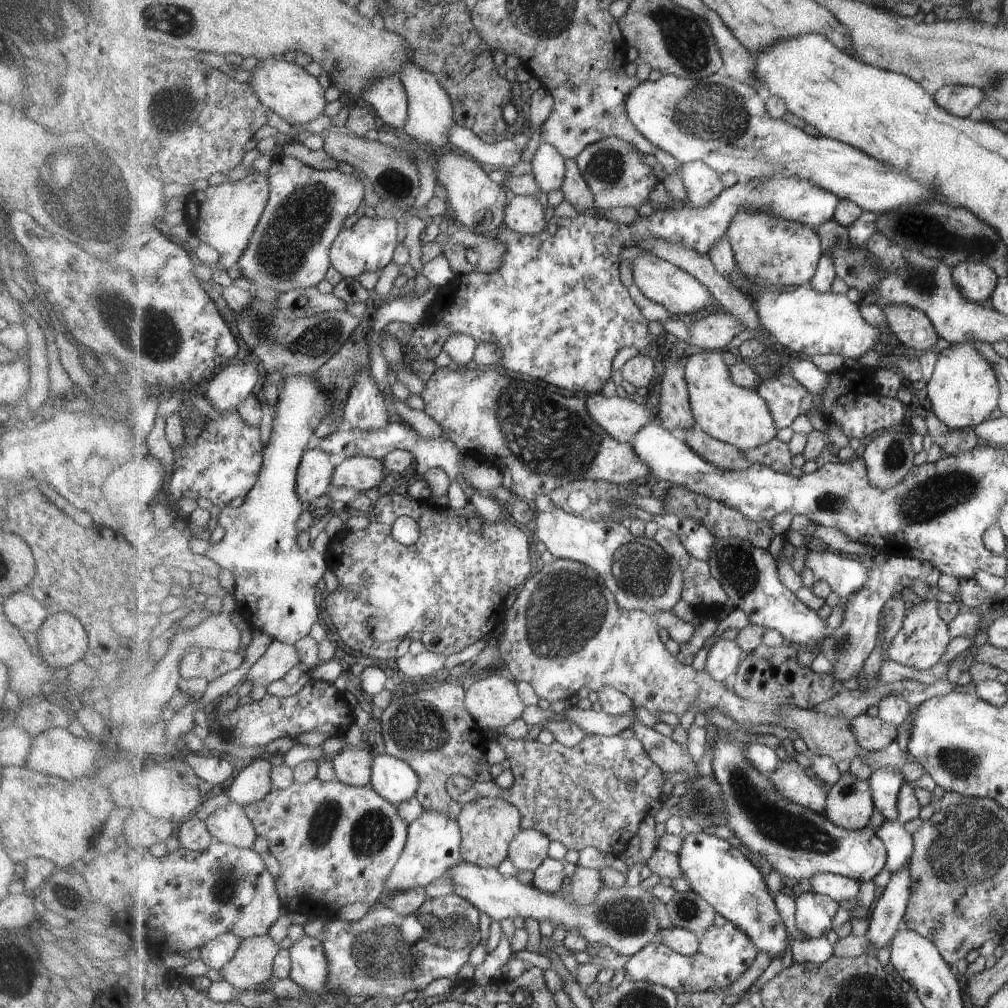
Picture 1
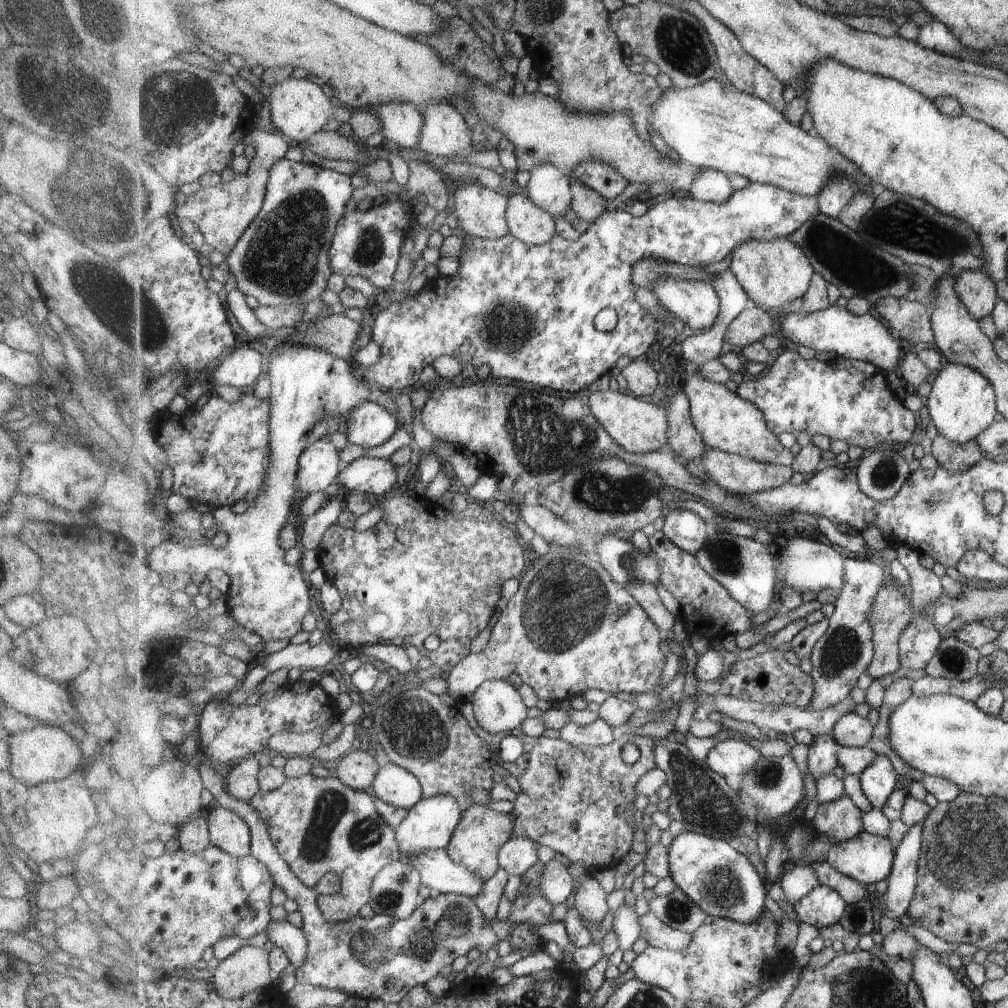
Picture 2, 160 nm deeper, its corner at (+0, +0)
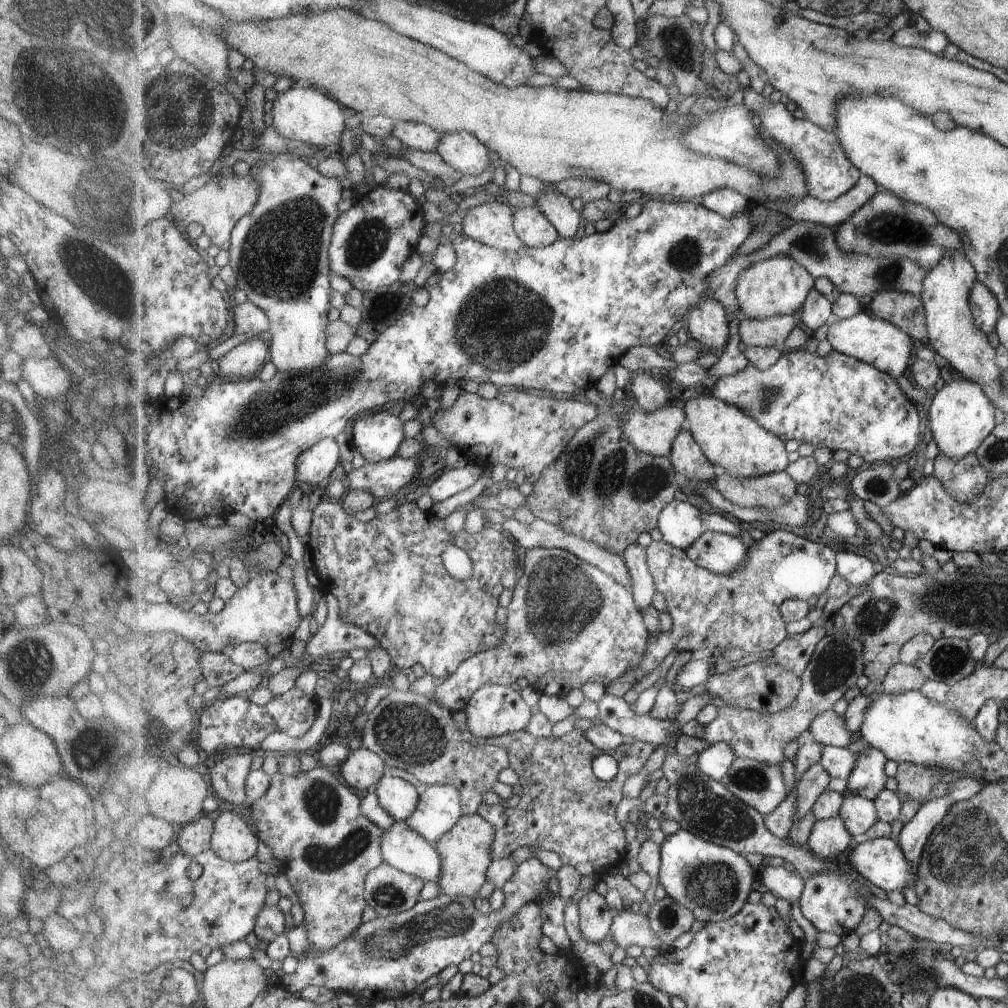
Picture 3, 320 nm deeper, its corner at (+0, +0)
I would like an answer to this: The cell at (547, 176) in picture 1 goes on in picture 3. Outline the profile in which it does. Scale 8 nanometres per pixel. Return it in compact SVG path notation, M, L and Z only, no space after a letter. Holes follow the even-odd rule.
M547 183L547 186L549 190L541 198L537 198L537 208L541 209L558 229L560 237L575 238L584 219L578 205L569 196L561 194L557 188L551 188L553 184Z

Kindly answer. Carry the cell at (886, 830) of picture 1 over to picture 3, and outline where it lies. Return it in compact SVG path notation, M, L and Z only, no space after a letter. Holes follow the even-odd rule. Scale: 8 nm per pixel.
M854 793L845 796L840 814L852 836L865 834L875 822L879 821L875 802Z

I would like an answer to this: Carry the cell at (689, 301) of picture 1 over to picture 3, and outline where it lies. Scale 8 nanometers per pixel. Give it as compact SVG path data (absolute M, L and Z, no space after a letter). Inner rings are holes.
M703 296L699 306L689 310L684 323L690 336L713 350L723 350L729 342L729 318L723 304L712 296Z

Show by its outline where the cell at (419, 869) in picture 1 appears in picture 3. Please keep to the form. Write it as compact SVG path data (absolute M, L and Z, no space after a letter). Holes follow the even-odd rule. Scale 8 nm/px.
M437 784L422 789L418 808L406 824L435 844L451 831L451 828L455 828L463 815L461 794L457 786Z

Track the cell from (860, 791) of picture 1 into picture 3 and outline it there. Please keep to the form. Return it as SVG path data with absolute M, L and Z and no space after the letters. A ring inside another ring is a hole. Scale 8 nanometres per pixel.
M837 814L833 818L815 821L806 846L820 858L837 863L837 858L851 846L851 837L843 816Z

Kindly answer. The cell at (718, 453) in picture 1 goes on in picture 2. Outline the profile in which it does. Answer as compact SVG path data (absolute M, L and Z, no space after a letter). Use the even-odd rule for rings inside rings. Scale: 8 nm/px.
M707 448L701 464L709 476L711 476L711 479L731 495L755 494L755 492L763 492L763 490L769 490L769 488L779 488L785 482L790 482L791 478L793 478L793 473L795 473L795 470L791 466L757 462L753 458L740 456L739 454L730 454L717 448Z

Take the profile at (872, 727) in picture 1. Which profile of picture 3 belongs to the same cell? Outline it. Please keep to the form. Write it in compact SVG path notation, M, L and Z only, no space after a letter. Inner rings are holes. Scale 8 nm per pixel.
M829 710L821 716L817 716L813 723L809 730L811 730L816 744L847 748L852 743L853 732L847 728L843 715Z

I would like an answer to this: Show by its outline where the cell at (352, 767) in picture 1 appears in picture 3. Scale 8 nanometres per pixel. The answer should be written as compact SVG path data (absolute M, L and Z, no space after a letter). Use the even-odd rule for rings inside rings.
M362 746L341 764L340 777L355 792L365 794L379 785L386 766L381 756Z

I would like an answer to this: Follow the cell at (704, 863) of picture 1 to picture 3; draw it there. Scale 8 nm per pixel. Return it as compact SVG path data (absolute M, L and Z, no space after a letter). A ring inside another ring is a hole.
M683 828L667 836L661 845L661 857L658 882L664 887L666 895L693 910L695 919L706 924L728 920L739 914L758 884L757 868L744 855L705 841Z

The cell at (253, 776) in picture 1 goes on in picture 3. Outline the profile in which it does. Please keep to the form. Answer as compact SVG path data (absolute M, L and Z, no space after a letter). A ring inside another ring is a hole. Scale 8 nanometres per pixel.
M254 753L231 755L214 763L211 770L212 789L231 805L247 802L247 778L253 772Z

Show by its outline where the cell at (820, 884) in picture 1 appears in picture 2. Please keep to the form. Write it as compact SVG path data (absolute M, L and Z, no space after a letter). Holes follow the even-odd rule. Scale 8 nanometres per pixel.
M796 865L792 869L785 869L779 876L778 882L788 902L793 904L821 885L817 872L808 865Z

